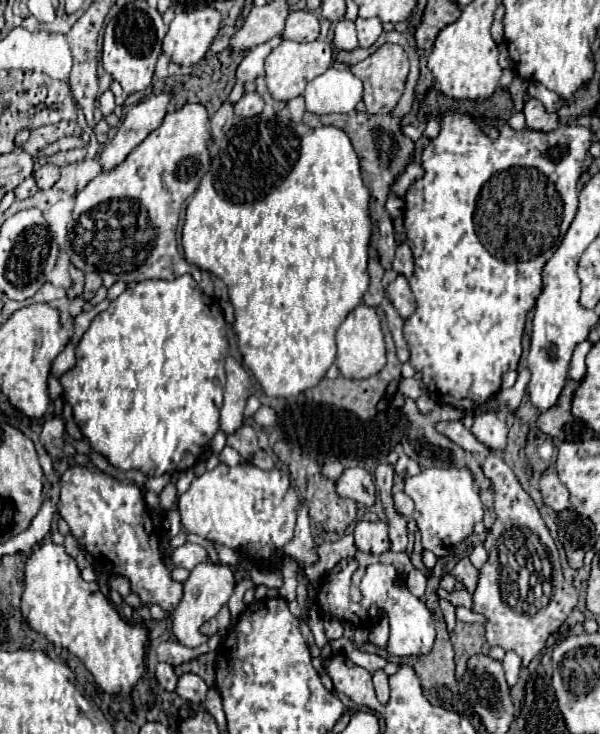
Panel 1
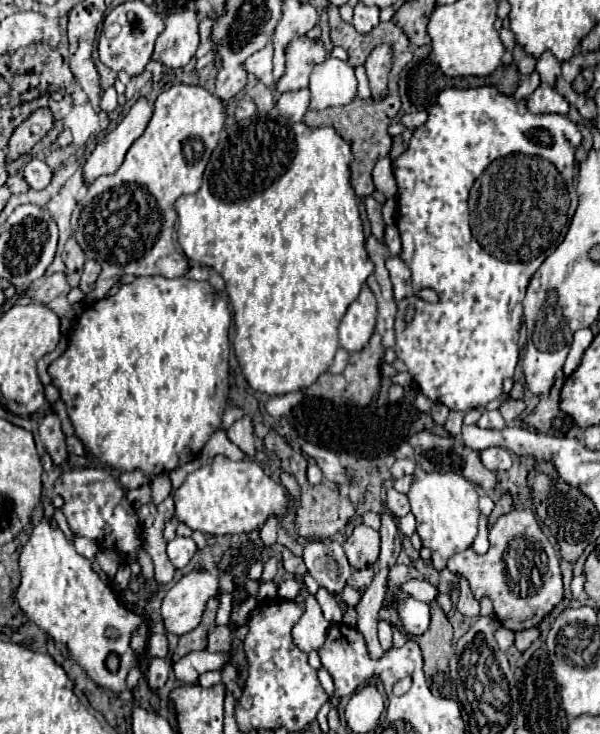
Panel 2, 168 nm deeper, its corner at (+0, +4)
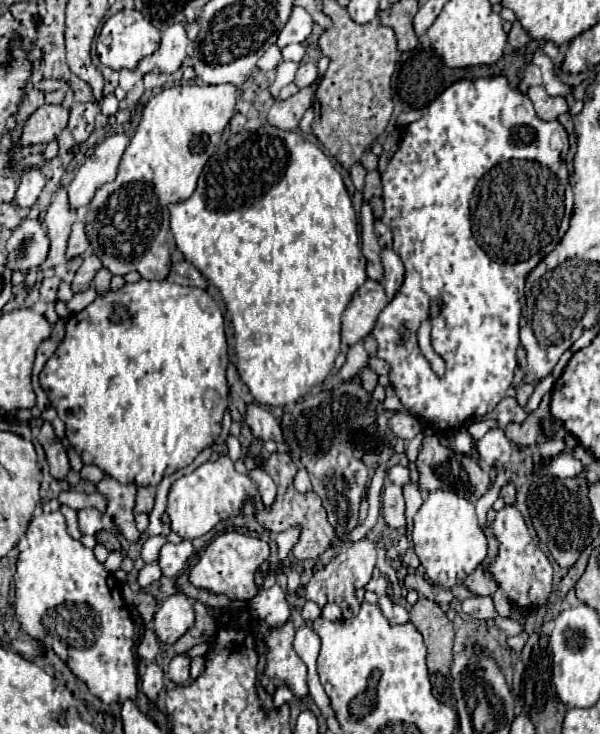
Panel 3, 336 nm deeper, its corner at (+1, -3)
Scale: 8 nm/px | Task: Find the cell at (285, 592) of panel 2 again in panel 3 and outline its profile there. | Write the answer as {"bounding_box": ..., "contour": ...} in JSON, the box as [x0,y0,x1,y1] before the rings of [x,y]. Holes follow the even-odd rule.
{"bounding_box":[302,539,376,619],"contour":[[[360,539],[352,543],[348,549],[344,549],[340,555],[336,555],[324,569],[312,575],[302,595],[318,603],[320,607],[324,607],[326,603],[336,603],[340,605],[344,617],[350,619],[352,615],[358,615],[360,611],[360,601],[356,599],[356,587],[364,587],[372,579],[374,565],[376,565],[376,545],[370,539]]]}

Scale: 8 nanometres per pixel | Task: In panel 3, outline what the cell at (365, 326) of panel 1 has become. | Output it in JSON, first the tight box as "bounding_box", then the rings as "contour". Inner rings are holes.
{"bounding_box":[342,279,388,345],"contour":[[[366,279],[366,283],[358,287],[342,313],[342,343],[354,345],[364,339],[372,331],[376,315],[384,309],[386,303],[388,299],[382,283]]]}

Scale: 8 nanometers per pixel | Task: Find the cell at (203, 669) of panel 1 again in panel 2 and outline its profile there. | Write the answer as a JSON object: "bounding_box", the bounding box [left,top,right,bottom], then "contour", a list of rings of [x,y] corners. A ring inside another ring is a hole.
{"bounding_box":[171,624,209,662],"contour":[[[201,624],[201,626],[195,628],[193,632],[183,634],[183,636],[179,638],[179,644],[177,644],[175,652],[173,652],[171,656],[173,662],[181,660],[181,658],[189,652],[205,650],[205,648],[207,648],[207,634],[209,634],[209,630],[207,630],[205,624]]]}

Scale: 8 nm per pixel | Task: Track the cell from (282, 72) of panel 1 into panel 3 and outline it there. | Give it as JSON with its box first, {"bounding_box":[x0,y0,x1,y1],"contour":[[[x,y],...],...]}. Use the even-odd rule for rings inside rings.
{"bounding_box":[294,61,318,89],"contour":[[[308,61],[308,63],[304,63],[304,65],[300,65],[300,67],[298,67],[294,83],[302,89],[302,87],[312,85],[316,79],[318,79],[318,69],[316,69],[316,63],[314,63],[314,61]]]}

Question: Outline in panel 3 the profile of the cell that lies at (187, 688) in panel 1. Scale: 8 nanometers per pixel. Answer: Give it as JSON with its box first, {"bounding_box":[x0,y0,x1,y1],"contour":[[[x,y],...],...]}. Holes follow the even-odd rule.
{"bounding_box":[168,655,190,685],"contour":[[[176,655],[170,665],[168,665],[168,677],[176,683],[176,685],[184,685],[190,675],[188,675],[188,669],[190,669],[190,659],[184,657],[184,655]]]}

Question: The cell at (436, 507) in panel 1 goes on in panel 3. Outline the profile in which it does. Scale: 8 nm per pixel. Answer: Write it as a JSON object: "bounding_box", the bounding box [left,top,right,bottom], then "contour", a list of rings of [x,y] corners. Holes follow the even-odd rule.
{"bounding_box":[412,489,488,589],"contour":[[[442,489],[426,495],[420,511],[414,517],[412,543],[420,563],[426,567],[428,577],[444,589],[462,583],[486,559],[488,551],[486,535],[478,525],[474,505],[464,497]]]}

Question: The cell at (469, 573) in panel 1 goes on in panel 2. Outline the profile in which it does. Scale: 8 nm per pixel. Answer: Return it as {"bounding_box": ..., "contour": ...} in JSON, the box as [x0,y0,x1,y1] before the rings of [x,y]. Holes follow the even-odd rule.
{"bounding_box":[457,574,479,616],"contour":[[[457,574],[459,580],[459,602],[457,602],[457,610],[465,616],[479,616],[479,602],[473,598],[469,582],[465,580],[463,574]]]}

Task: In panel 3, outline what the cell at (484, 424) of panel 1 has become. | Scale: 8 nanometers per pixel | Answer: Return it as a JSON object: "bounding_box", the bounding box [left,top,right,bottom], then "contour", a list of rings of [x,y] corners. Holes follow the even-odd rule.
{"bounding_box":[468,419,498,441],"contour":[[[484,419],[484,421],[478,421],[478,423],[472,423],[470,427],[468,427],[468,433],[472,435],[472,439],[474,441],[478,441],[486,431],[490,431],[492,427],[498,427],[498,423],[494,421],[494,419]]]}

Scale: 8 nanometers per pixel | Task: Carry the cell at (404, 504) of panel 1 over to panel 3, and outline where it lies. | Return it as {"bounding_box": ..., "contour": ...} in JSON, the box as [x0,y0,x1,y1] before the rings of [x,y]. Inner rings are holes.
{"bounding_box":[382,483,406,529],"contour":[[[390,483],[382,491],[382,519],[392,529],[400,529],[406,525],[406,503],[400,485]]]}

